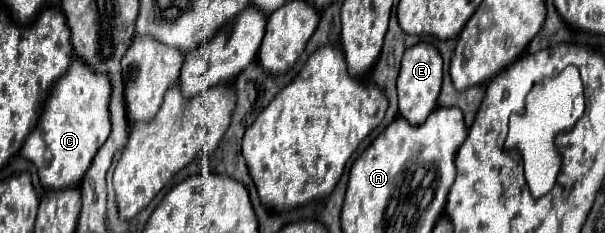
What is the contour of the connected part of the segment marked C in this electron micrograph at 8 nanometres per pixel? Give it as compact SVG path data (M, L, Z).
M79 58L73 60L65 76L61 76L61 80L53 86L37 128L29 134L21 148L21 156L37 166L39 180L45 188L57 190L79 186L83 174L93 162L93 156L111 132L109 90L109 78L95 74Z

